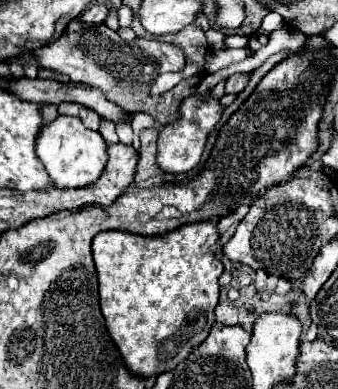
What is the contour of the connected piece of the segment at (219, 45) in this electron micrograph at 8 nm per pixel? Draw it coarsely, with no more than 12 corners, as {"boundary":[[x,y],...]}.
{"boundary":[[208,30],[206,38],[214,50],[226,48],[226,34]]}

